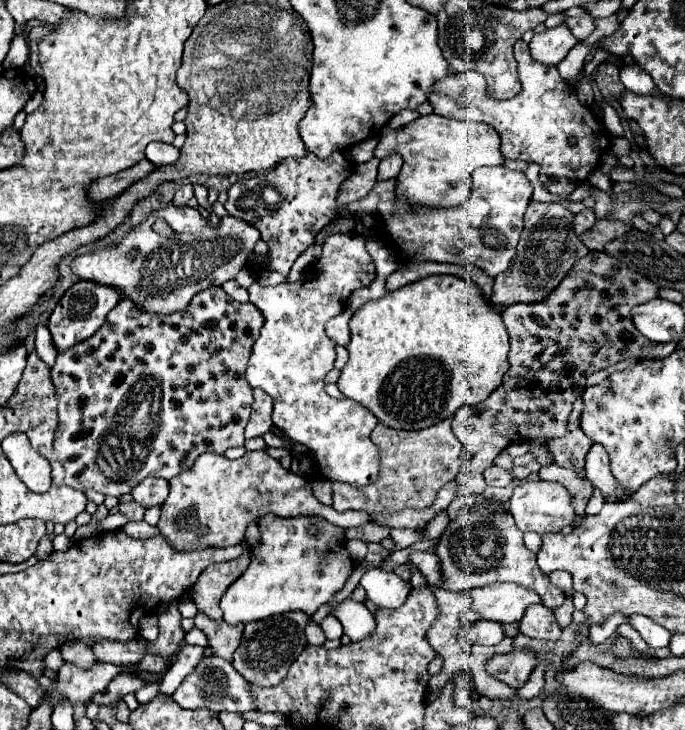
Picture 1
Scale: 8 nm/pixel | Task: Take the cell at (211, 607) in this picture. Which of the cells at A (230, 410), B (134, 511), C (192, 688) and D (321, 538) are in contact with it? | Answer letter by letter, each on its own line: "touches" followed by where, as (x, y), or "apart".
A: apart
B: apart
C: apart
D: touches (232, 581)

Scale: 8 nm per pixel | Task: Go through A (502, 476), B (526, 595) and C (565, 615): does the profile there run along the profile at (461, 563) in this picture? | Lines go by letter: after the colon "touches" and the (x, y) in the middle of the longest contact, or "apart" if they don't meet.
A: apart
B: touches (512, 582)
C: touches (562, 603)

